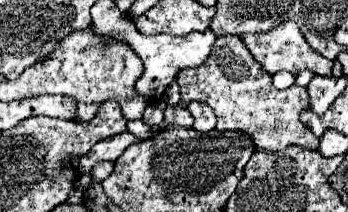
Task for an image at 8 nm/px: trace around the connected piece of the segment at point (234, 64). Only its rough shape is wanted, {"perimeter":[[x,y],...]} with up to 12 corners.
{"perimeter":[[238,36],[176,76],[218,130],[256,148],[316,150],[302,86],[276,90]]}

